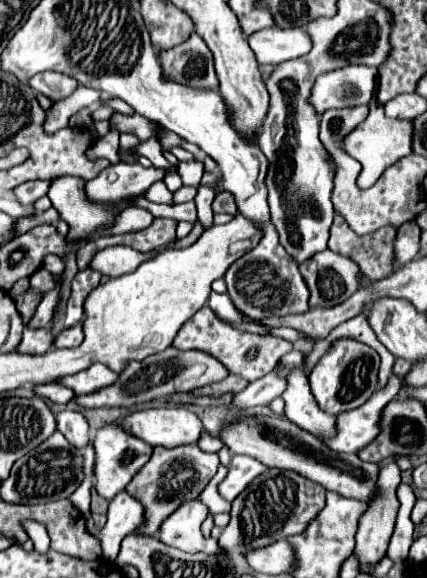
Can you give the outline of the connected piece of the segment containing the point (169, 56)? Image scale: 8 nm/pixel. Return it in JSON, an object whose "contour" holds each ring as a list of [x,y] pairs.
{"contour":[[[196,31],[184,43],[160,51],[160,65],[168,81],[198,89],[218,89],[214,59]]]}

